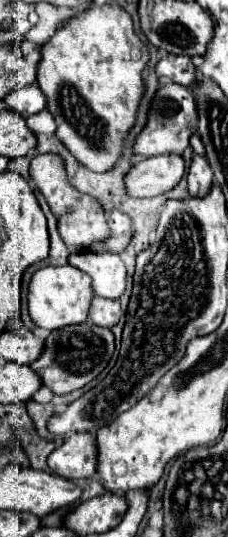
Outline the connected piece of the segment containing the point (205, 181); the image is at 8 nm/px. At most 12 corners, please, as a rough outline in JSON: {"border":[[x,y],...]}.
{"border":[[194,155],[188,169],[188,193],[204,197],[212,187],[212,171]]}

